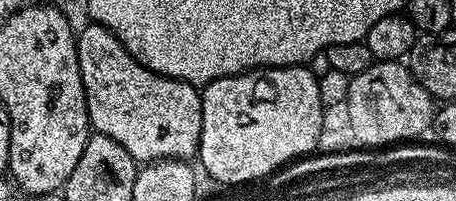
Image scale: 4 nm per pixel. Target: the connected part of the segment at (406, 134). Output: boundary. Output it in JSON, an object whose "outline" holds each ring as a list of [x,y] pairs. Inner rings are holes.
{"outline":[[[374,61],[367,72],[352,75],[349,80],[349,95],[343,107],[349,113],[349,126],[365,148],[388,148],[392,142],[404,138],[417,138],[433,124],[435,99],[413,79],[404,61]]]}

